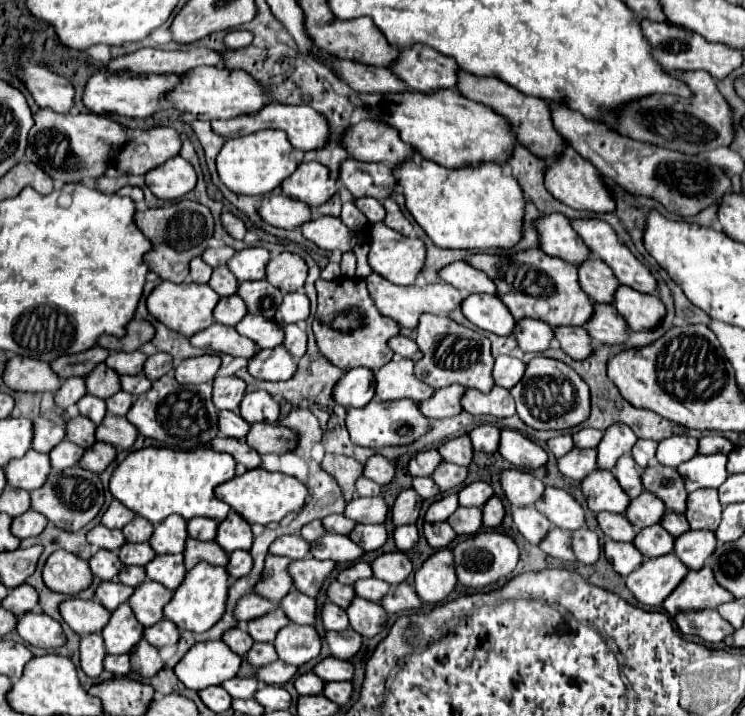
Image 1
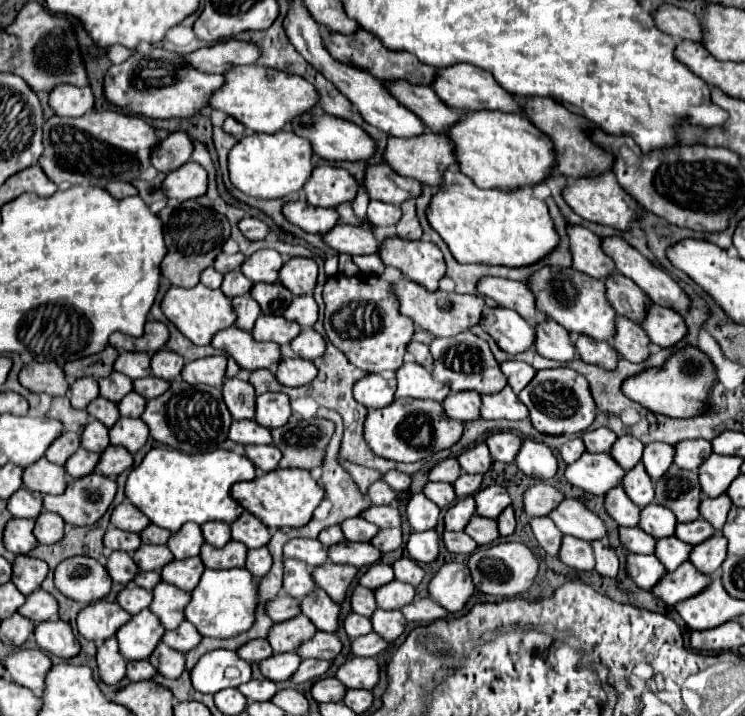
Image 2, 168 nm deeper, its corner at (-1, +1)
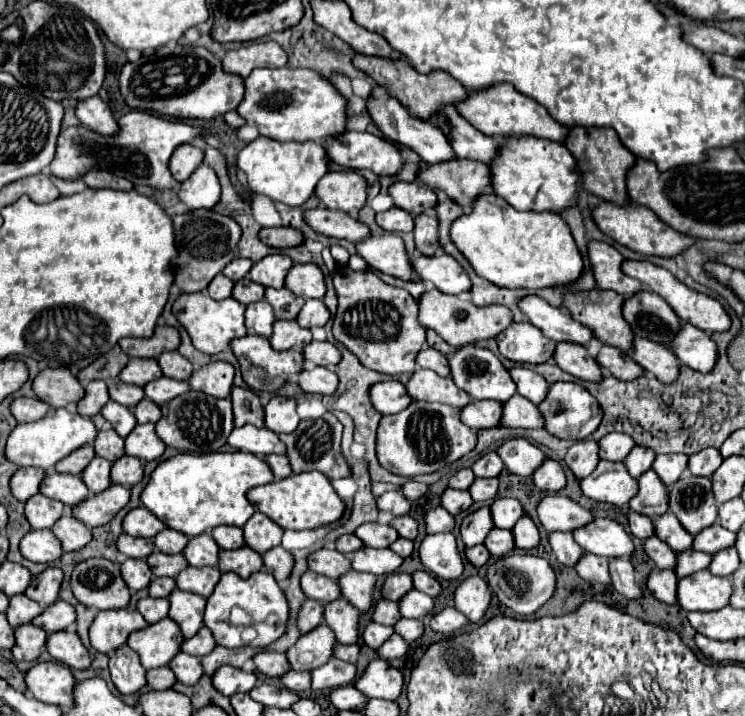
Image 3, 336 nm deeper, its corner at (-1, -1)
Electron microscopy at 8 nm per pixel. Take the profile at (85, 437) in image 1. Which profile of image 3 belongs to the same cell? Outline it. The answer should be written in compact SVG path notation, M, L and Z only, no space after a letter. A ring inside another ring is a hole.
M100 430L98 438L94 442L94 450L96 450L96 456L106 458L110 462L116 462L118 458L122 458L126 454L124 440L114 430L106 430L106 432Z

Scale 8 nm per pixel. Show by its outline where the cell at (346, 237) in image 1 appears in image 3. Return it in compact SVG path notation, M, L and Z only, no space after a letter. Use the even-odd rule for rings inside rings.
M398 234L368 236L360 244L356 244L356 250L368 262L370 268L400 280L414 280L414 268L410 256Z

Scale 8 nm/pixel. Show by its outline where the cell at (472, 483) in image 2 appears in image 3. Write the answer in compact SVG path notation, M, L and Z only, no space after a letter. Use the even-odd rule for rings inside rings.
M476 478L470 486L474 502L492 502L498 492L498 478Z

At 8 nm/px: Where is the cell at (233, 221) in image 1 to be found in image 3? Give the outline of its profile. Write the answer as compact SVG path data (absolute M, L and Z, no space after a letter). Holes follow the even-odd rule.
M288 226L262 228L260 240L272 248L292 248L292 246L304 244L304 234L294 230L294 228L288 228Z

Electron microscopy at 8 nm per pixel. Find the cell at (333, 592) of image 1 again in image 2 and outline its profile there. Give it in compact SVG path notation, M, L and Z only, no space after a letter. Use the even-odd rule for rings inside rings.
M364 586L354 588L354 592L350 596L350 604L352 604L352 610L362 616L372 616L372 612L376 610L374 594L370 588L364 588Z

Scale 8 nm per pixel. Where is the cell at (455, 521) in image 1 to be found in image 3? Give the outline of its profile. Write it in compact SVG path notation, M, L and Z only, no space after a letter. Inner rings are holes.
M494 528L494 530L488 534L484 546L490 548L490 554L492 554L494 558L502 558L502 556L510 554L510 552L516 548L512 532L506 532L506 530L500 530L500 528Z

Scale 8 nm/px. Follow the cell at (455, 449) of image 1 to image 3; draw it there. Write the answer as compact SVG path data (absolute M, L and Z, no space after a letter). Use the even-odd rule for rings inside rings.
M496 452L484 454L484 456L472 466L472 470L474 470L474 474L476 474L478 478L494 478L494 476L498 476L498 474L502 472L502 468L504 468L502 458L500 458Z

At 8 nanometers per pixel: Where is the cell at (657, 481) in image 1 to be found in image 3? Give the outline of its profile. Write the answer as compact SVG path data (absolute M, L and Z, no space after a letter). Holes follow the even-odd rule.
M684 474L670 486L670 512L692 536L718 522L718 504L714 502L712 480Z

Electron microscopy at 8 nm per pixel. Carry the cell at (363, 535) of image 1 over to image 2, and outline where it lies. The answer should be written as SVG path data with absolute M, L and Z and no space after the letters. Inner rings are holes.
M400 528L380 530L380 532L370 540L370 544L378 546L378 550L382 550L382 552L392 552L392 550L396 550L396 548L402 544L402 532L400 532Z

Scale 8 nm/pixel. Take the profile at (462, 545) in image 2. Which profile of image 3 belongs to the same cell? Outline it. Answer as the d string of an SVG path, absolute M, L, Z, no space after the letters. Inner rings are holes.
M474 546L474 548L468 548L466 550L466 558L474 564L474 566L484 566L488 560L490 560L490 552L488 552L488 548L486 546Z

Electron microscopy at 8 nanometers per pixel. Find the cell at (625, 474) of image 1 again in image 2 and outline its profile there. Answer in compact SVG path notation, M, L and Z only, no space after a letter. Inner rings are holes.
M638 462L638 466L634 466L634 470L626 472L622 486L624 486L628 498L640 508L644 508L646 504L650 504L654 500L654 482L646 474L642 462Z

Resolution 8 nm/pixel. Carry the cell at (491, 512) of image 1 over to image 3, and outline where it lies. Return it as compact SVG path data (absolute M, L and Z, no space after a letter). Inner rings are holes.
M522 516L518 520L518 524L514 526L512 534L516 540L516 548L520 548L520 550L532 550L540 544L540 532L530 516Z

